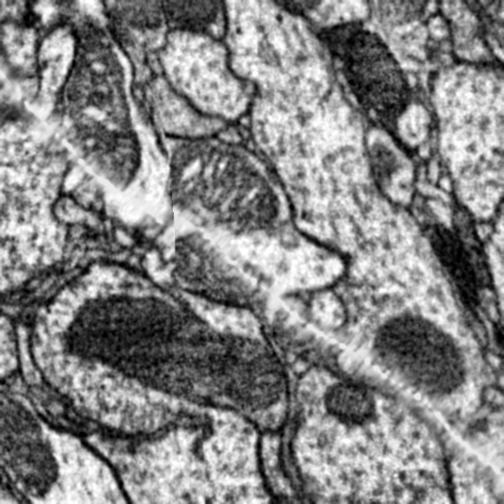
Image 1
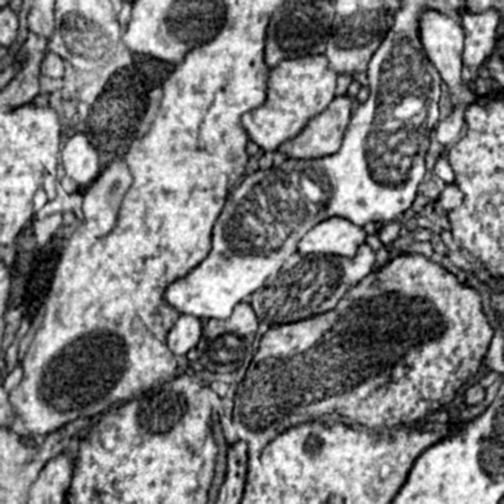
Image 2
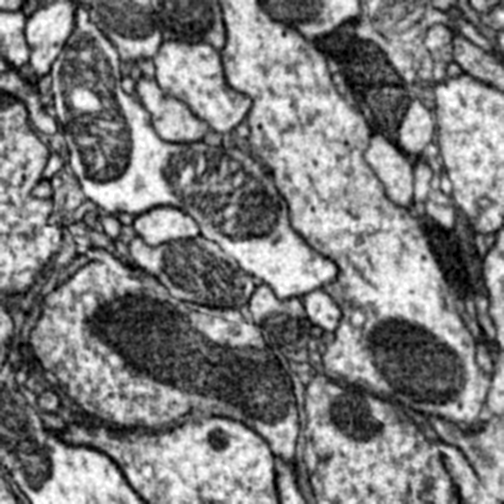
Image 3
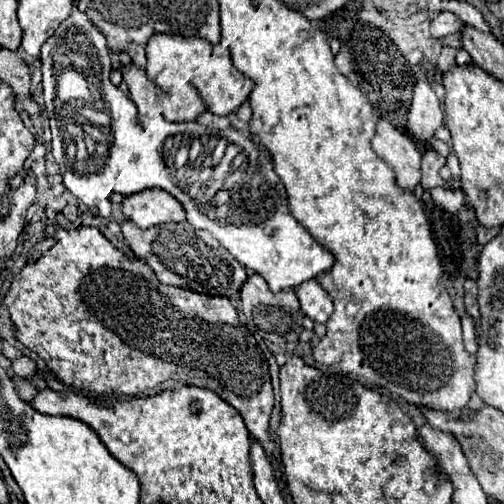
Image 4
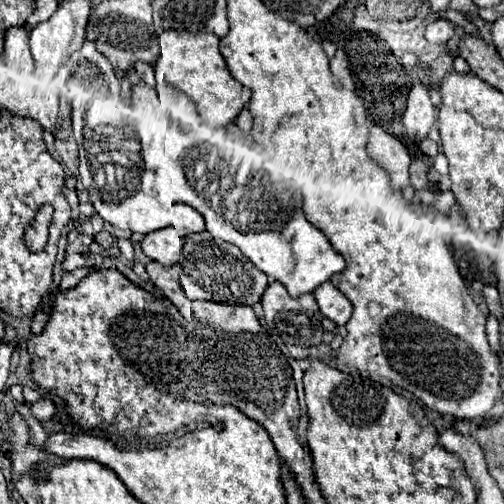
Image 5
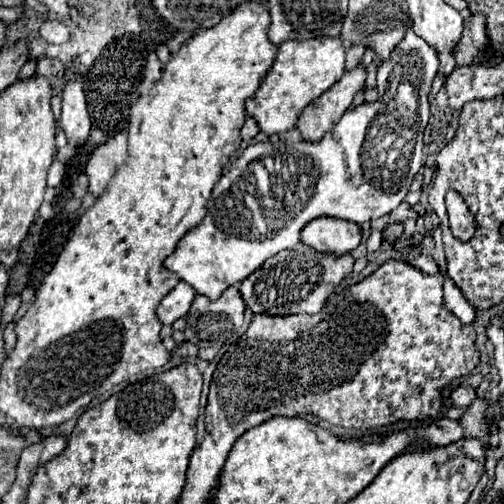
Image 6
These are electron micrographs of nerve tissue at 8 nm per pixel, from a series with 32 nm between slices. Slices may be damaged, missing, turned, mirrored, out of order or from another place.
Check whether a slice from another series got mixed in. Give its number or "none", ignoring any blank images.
none

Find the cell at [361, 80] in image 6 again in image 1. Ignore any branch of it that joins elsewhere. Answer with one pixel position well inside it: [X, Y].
[174, 117]

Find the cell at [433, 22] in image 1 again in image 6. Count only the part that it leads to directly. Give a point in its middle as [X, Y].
[55, 33]

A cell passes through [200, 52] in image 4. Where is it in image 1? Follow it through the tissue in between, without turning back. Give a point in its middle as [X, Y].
[194, 64]

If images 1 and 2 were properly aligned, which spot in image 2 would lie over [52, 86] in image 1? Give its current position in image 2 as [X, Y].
[450, 76]

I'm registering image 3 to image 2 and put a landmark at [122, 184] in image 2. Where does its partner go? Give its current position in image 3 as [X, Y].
[375, 157]

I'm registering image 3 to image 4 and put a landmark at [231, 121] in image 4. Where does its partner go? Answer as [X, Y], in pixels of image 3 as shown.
[232, 137]

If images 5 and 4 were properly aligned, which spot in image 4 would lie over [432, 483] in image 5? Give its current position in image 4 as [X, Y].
[409, 476]

